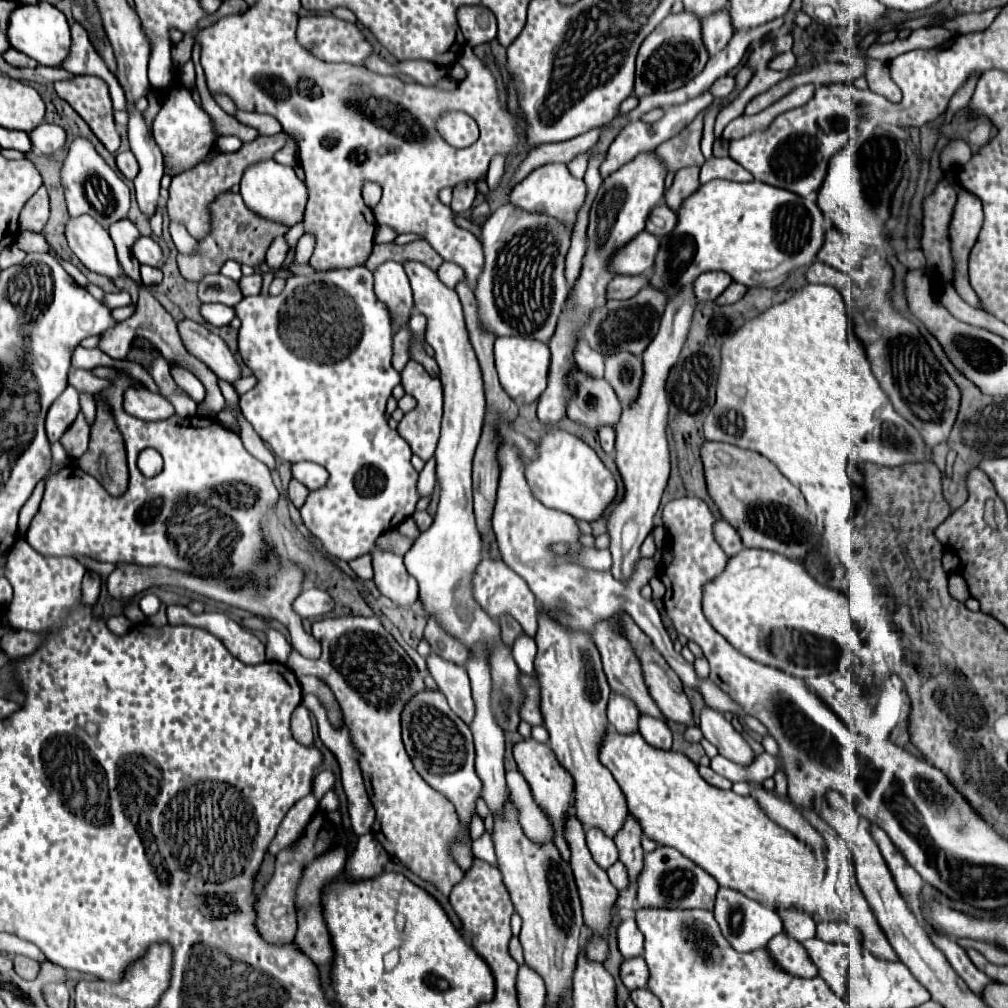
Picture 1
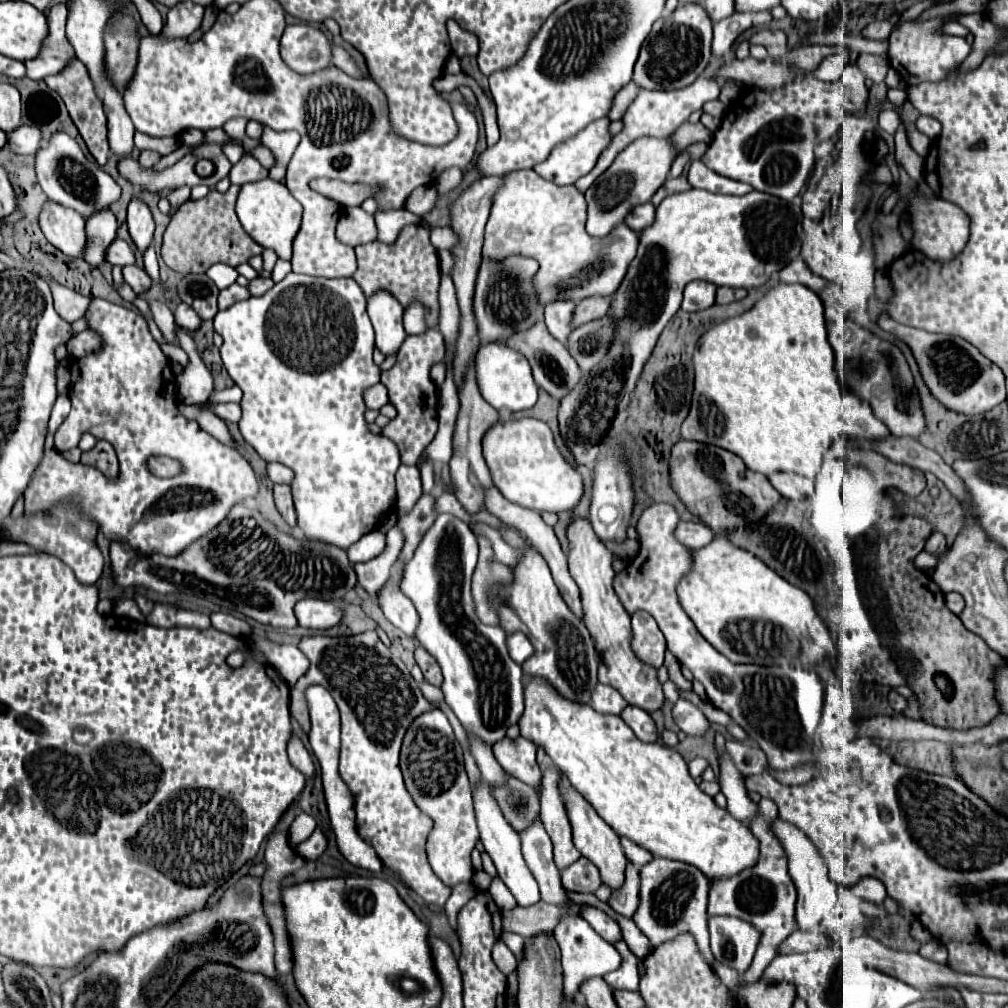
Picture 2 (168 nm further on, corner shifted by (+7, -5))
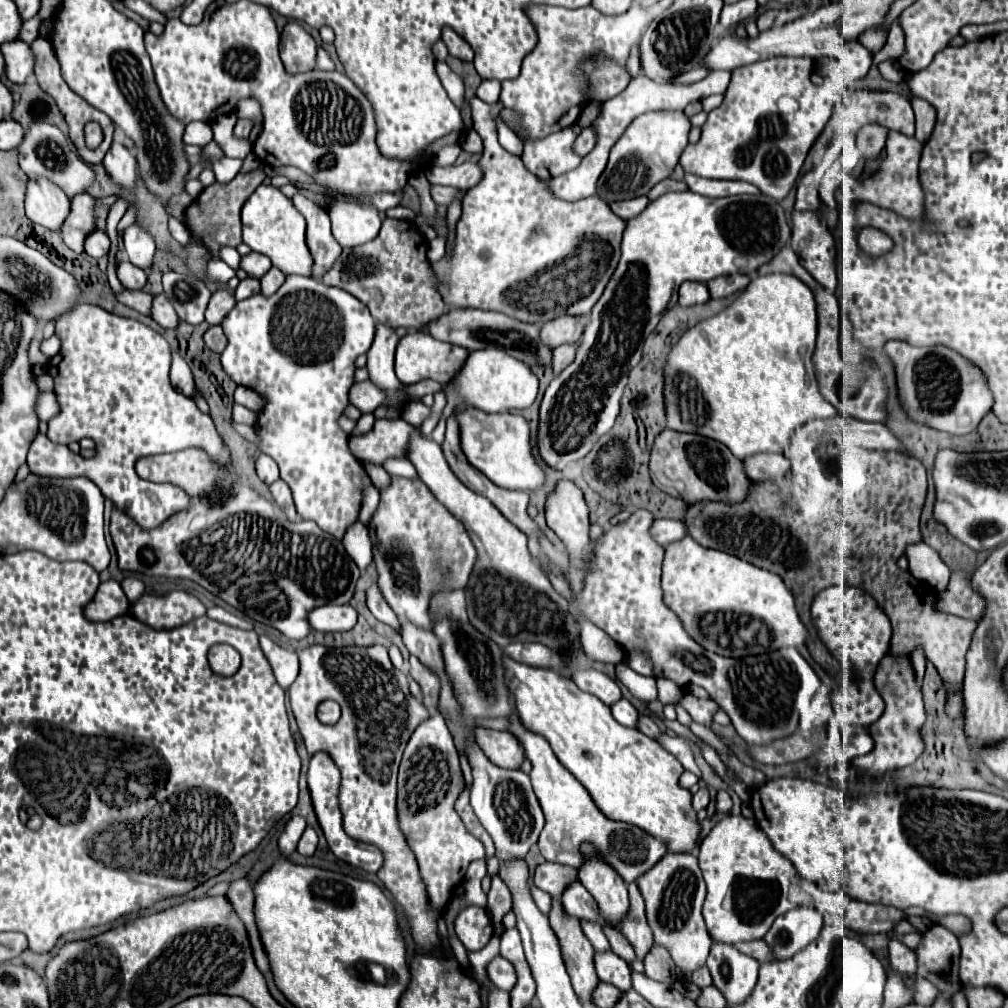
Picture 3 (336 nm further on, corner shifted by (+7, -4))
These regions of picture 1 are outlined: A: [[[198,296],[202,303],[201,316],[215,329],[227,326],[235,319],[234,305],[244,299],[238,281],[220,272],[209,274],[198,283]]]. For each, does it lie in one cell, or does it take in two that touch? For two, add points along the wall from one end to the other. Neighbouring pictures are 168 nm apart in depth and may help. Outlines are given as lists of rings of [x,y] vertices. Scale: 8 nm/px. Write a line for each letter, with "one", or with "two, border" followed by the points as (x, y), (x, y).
A: two, border (202, 304), (218, 302), (233, 306)

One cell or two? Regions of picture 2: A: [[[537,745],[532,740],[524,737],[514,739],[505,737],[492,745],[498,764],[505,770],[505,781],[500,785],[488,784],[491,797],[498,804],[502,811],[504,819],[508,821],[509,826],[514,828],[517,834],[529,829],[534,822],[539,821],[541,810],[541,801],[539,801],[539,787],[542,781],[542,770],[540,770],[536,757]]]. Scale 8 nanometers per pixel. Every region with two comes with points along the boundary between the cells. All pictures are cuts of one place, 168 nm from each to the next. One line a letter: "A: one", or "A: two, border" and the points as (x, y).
A: two, border (505, 773), (514, 775), (538, 789)

